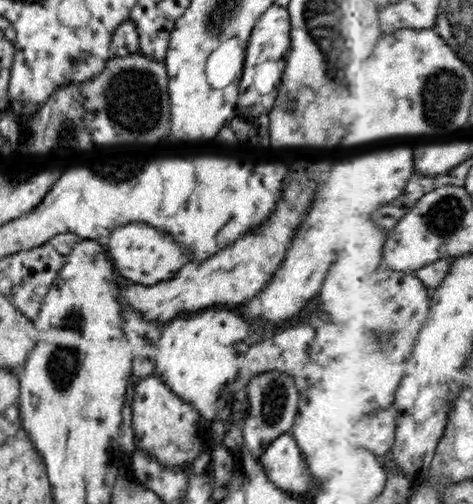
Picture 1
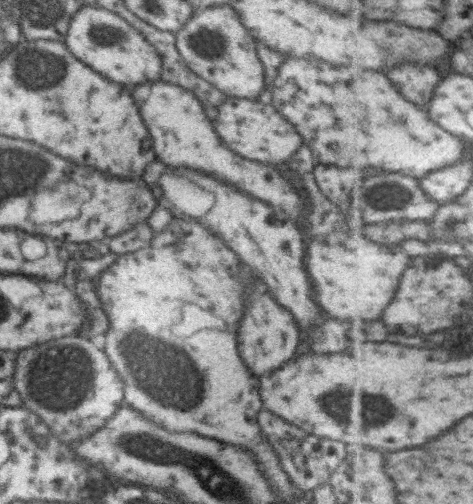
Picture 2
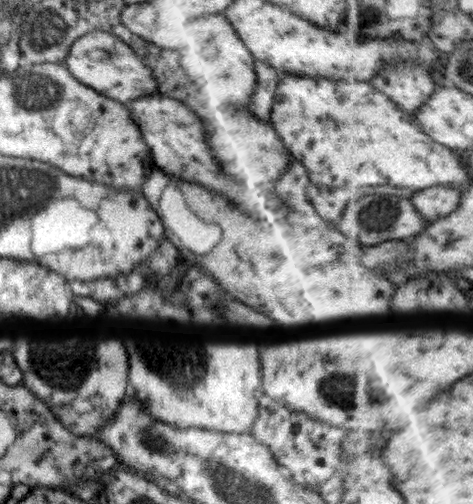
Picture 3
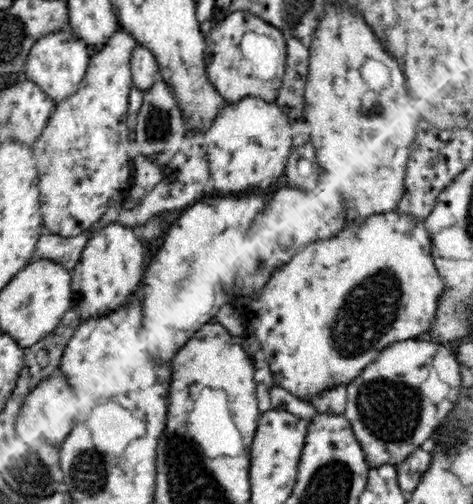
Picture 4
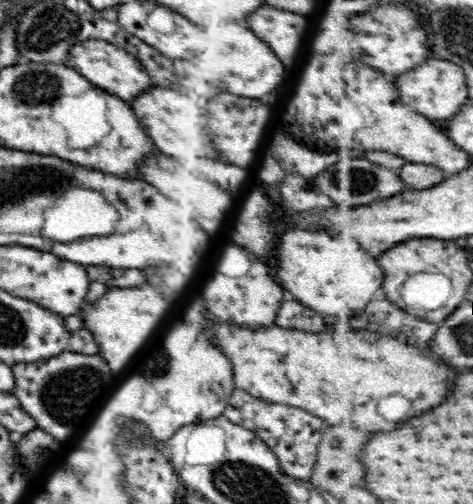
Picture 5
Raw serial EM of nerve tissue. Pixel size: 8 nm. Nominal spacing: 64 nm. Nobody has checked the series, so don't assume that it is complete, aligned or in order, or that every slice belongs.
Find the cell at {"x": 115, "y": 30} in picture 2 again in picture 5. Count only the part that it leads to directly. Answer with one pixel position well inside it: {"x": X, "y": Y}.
{"x": 101, "y": 63}

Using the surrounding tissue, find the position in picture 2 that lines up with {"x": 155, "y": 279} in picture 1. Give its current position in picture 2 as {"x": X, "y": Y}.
{"x": 289, "y": 328}

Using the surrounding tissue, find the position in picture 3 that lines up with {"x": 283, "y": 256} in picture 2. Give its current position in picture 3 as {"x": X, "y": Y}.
{"x": 288, "y": 292}

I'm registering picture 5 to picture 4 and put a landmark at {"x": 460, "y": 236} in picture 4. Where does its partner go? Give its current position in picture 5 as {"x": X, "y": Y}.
{"x": 210, "y": 453}

